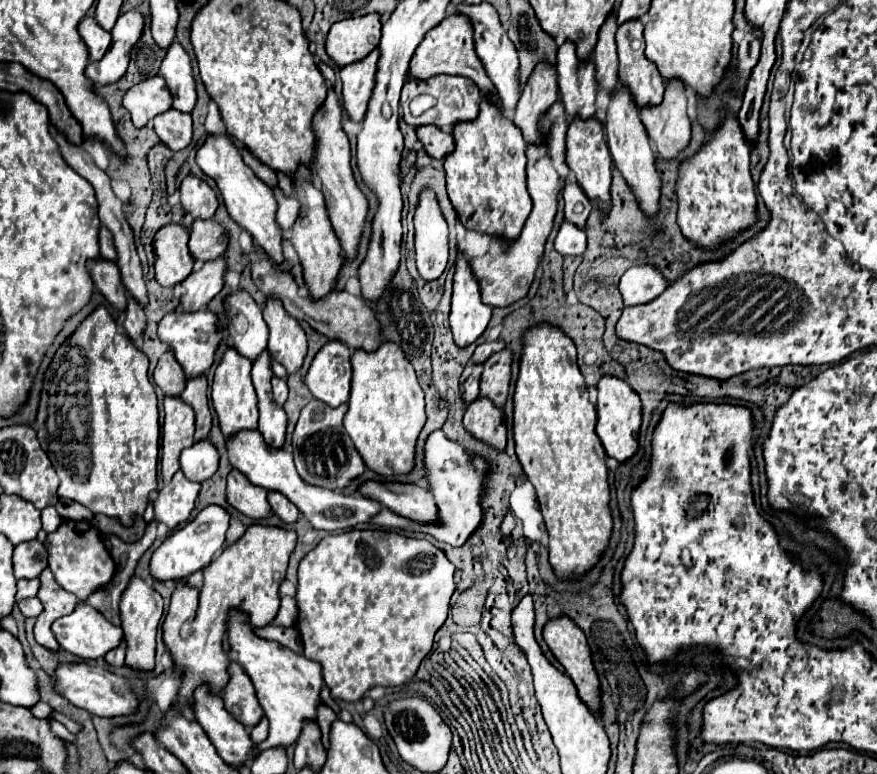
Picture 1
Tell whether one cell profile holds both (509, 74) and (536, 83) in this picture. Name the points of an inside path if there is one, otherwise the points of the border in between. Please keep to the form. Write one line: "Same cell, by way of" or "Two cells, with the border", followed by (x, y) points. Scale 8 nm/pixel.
Two cells, with the border (511, 118), (514, 117), (514, 113), (516, 112), (517, 104), (518, 101), (521, 99), (522, 89), (524, 88), (524, 85)

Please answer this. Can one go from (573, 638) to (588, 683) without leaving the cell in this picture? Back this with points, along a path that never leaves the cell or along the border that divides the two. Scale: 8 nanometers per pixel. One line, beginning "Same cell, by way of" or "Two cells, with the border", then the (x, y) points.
Same cell, by way of (574, 661)

